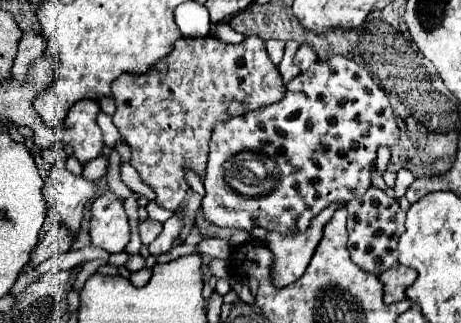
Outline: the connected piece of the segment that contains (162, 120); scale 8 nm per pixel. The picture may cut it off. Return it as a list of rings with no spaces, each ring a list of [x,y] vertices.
[[[182,37],[174,43],[174,51],[154,67],[154,71],[146,71],[146,75],[120,75],[112,83],[112,95],[116,101],[114,125],[118,127],[122,139],[128,143],[132,151],[130,165],[140,173],[142,181],[156,193],[156,203],[162,209],[176,211],[184,201],[188,183],[184,179],[182,169],[194,169],[200,177],[206,171],[208,157],[208,141],[216,123],[228,121],[236,115],[244,115],[258,107],[276,103],[284,97],[286,87],[282,83],[282,75],[270,57],[266,55],[264,41],[258,37],[246,37],[242,43],[222,43],[216,37]]]

